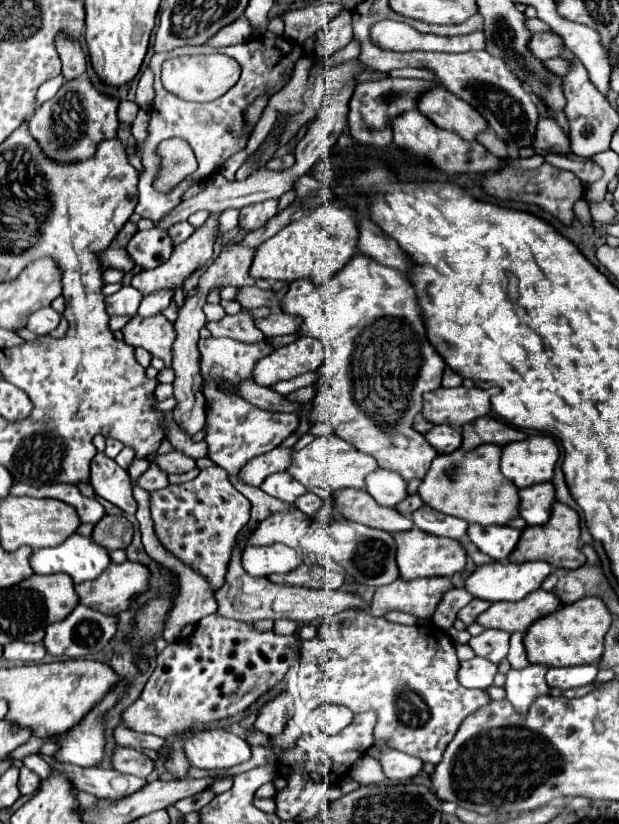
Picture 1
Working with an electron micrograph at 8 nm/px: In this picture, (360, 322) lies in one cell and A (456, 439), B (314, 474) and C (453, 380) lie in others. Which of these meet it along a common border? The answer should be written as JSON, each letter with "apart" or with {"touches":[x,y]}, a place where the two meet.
{"A":{"touches":[430,444]},"B":{"touches":[356,448]},"C":{"touches":[441,376]}}

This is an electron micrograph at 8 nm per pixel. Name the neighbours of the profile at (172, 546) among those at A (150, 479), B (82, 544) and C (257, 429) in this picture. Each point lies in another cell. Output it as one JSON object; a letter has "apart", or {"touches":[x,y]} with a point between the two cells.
{"A":{"touches":[159,489]},"B":"apart","C":{"touches":[236,488]}}

